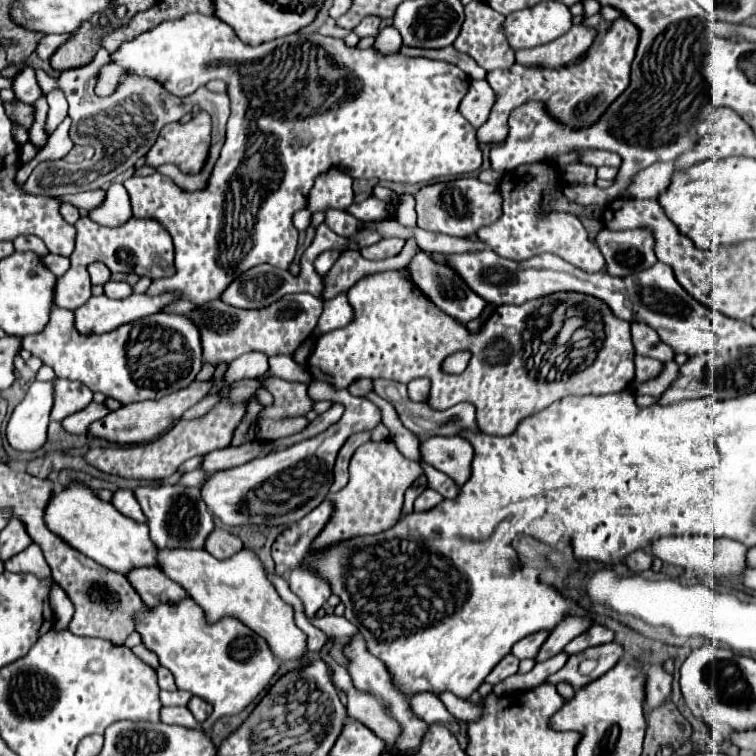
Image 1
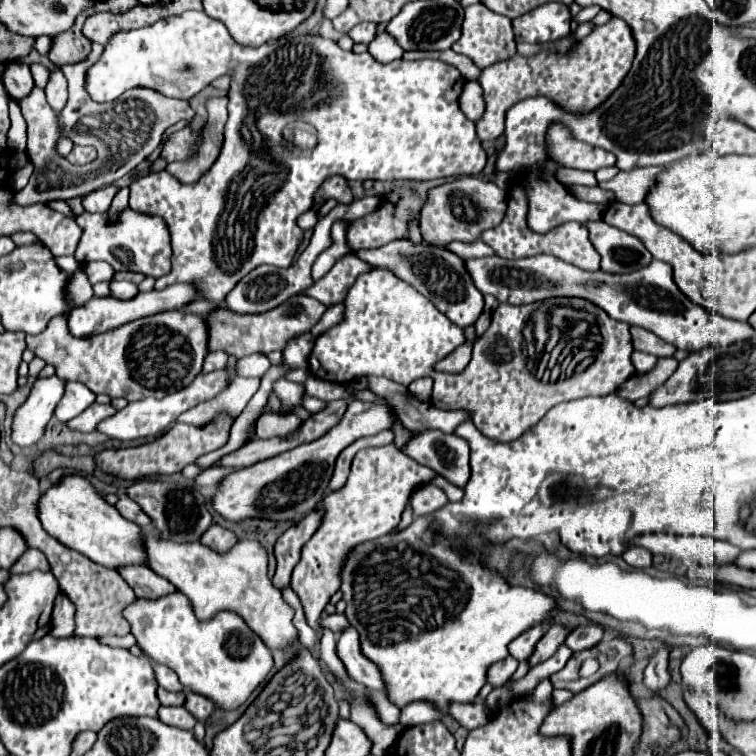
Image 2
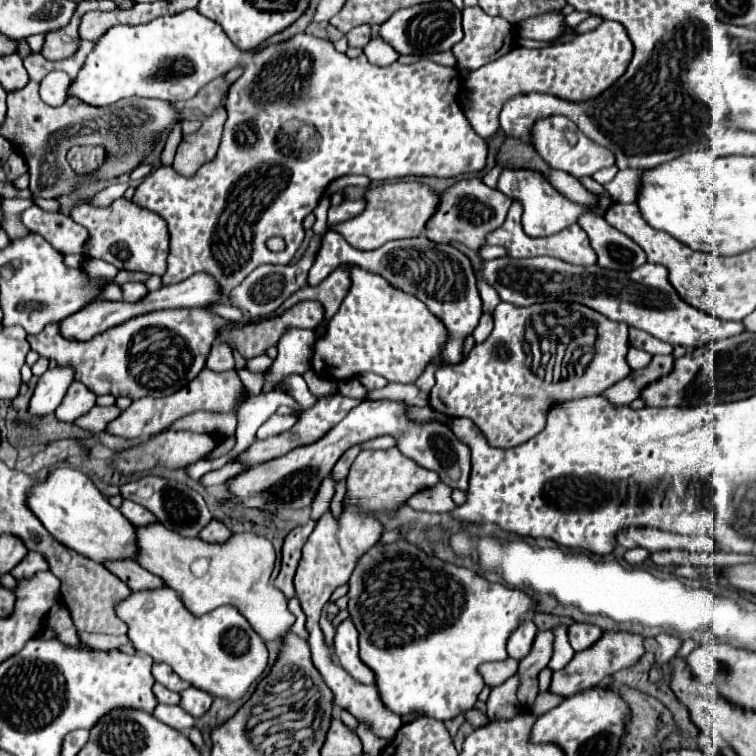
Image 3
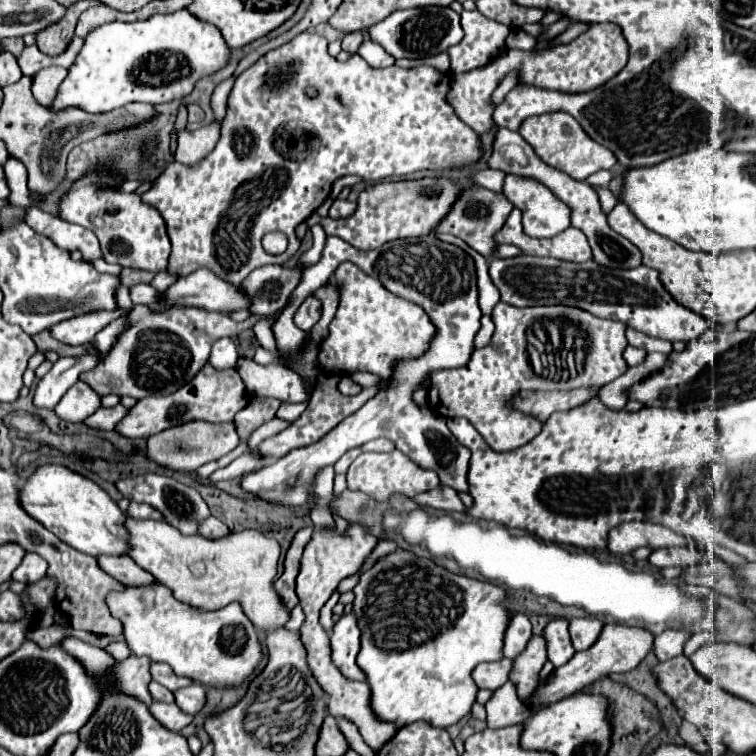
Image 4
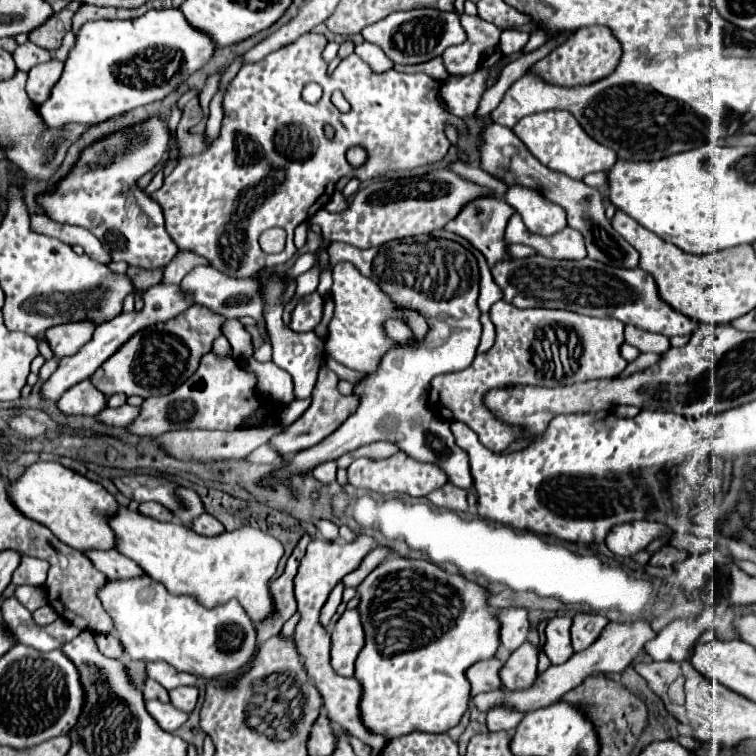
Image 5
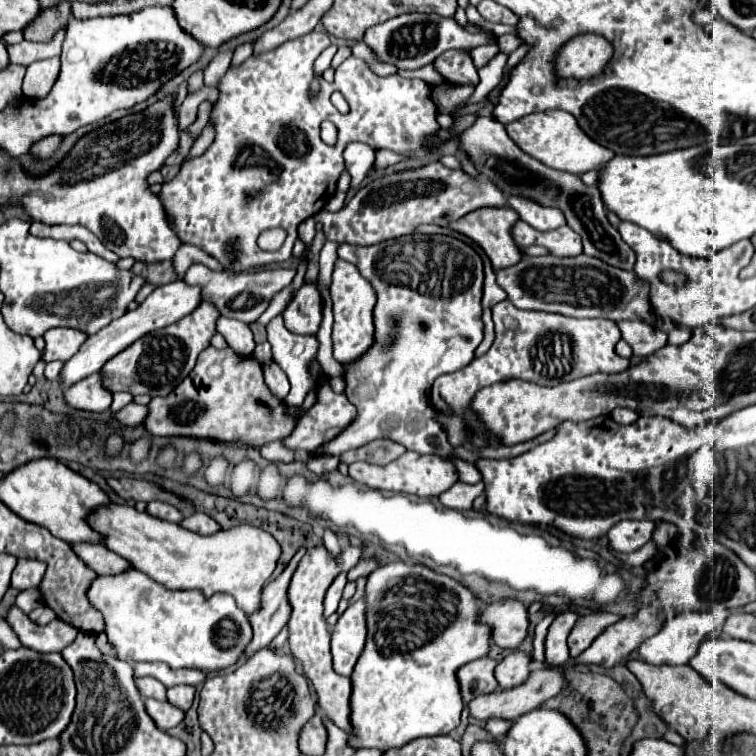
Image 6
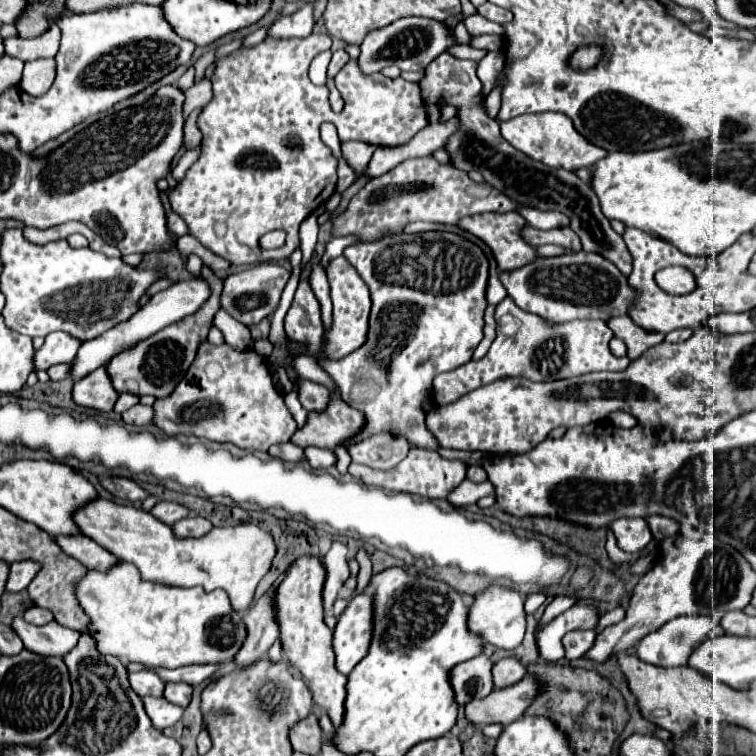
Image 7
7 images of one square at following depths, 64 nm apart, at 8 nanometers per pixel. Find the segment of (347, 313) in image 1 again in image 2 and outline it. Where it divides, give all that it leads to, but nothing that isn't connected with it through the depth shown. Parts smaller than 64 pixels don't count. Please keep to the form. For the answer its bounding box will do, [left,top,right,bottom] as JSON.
[310,304,342,338]

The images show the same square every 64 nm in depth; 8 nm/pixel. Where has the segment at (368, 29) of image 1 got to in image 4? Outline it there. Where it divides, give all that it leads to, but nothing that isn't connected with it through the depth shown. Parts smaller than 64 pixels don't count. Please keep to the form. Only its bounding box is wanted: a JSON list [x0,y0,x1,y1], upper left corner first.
[342,32,362,54]

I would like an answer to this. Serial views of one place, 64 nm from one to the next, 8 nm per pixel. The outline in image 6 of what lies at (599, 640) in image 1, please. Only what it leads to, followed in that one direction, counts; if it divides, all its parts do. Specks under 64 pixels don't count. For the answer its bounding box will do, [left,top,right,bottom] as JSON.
[568,612,618,658]

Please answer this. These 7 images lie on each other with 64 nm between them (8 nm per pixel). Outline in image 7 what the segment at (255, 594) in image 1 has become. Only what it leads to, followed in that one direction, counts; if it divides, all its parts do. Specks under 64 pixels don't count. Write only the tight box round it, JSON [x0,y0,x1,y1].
[72,498,276,612]

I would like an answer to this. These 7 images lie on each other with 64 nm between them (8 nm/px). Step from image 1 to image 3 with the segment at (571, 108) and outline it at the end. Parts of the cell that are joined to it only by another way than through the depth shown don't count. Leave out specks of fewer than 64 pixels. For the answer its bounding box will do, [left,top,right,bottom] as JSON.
[460,22,632,138]

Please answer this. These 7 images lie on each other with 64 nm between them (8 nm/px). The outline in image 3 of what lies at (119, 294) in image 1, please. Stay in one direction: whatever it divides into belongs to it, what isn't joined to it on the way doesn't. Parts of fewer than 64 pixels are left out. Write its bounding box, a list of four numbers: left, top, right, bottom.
[122,282,148,302]

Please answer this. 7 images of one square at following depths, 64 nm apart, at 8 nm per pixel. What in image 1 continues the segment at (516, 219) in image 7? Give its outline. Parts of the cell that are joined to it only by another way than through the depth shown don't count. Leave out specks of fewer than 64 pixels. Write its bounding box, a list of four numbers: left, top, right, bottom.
[416,176,502,238]

